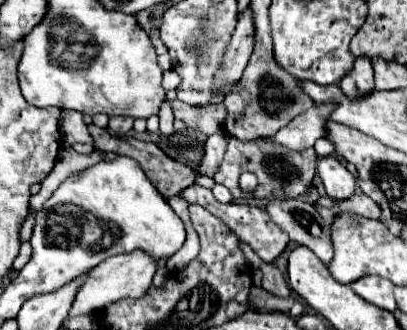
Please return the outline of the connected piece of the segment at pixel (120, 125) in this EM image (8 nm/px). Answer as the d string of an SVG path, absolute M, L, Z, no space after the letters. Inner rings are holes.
M113 116L113 118L109 120L109 126L107 126L107 130L109 130L113 136L125 136L125 134L131 132L131 128L133 128L133 120L123 118L123 116Z

